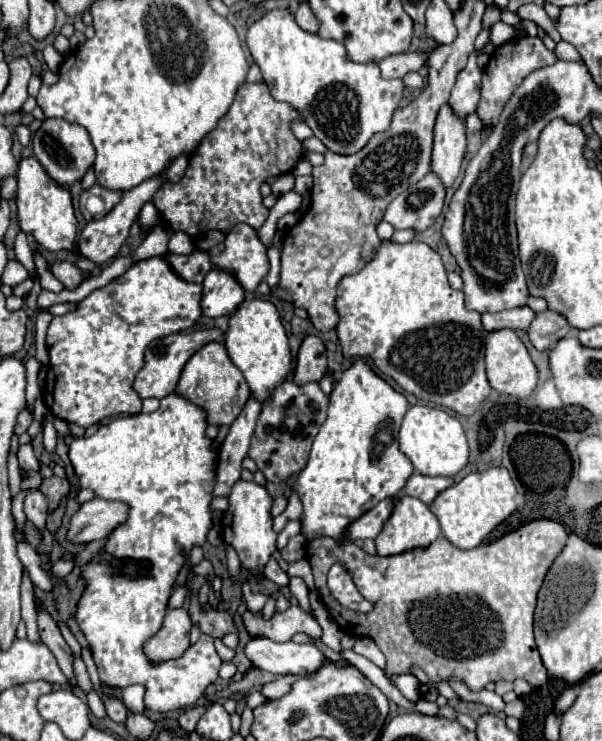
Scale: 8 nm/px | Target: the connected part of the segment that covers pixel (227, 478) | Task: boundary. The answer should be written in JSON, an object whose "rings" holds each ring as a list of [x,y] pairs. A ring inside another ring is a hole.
{"rings":[[[249,398],[243,406],[237,420],[231,424],[231,430],[223,444],[217,450],[217,486],[213,496],[229,496],[233,484],[241,476],[241,462],[247,456],[249,442],[255,430],[255,422],[261,412],[261,402],[257,398]]]}

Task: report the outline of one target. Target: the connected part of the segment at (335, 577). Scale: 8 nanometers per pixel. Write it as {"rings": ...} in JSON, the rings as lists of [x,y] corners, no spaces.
{"rings":[[[339,564],[331,566],[327,584],[329,584],[331,594],[341,602],[341,606],[363,612],[363,614],[369,614],[369,610],[373,610],[373,604],[359,594],[359,590],[355,588],[351,576],[343,570],[343,566],[339,566]]]}

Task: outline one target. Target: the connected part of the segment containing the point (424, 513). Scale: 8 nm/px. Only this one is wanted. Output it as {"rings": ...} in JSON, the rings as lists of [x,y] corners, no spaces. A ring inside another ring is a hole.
{"rings":[[[397,494],[393,496],[393,514],[389,516],[389,522],[385,522],[381,534],[375,538],[375,546],[379,556],[391,556],[391,554],[399,554],[417,546],[429,546],[439,536],[441,536],[441,528],[439,528],[437,516],[429,510],[429,506],[421,502],[419,498]]]}

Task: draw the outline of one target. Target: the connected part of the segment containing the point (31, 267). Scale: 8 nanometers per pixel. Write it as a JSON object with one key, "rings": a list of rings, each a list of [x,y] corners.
{"rings":[[[23,230],[17,232],[17,238],[15,238],[15,258],[29,270],[31,278],[35,278],[35,262],[33,262],[33,252],[27,244],[27,234]]]}

